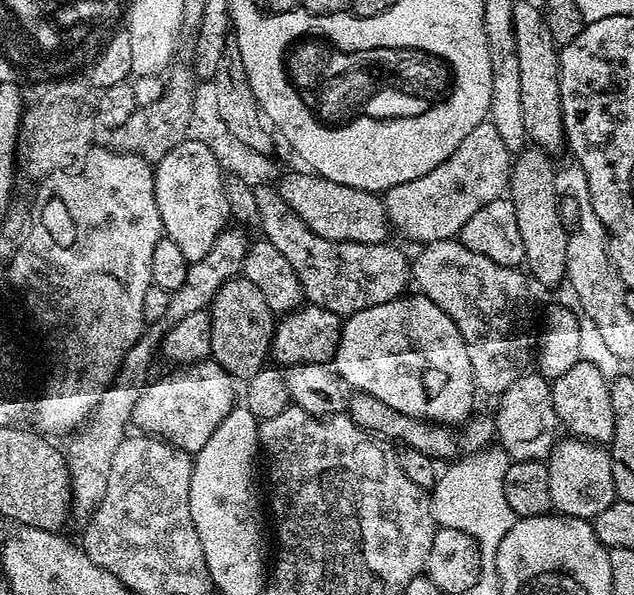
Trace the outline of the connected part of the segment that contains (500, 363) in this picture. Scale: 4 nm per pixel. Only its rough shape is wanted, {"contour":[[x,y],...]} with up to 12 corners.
{"contour":[[456,238],[410,262],[454,320],[477,391],[534,362],[529,279]]}

